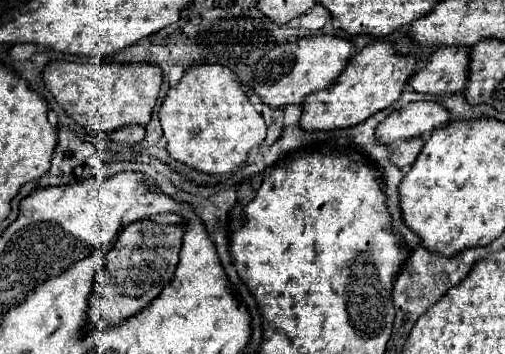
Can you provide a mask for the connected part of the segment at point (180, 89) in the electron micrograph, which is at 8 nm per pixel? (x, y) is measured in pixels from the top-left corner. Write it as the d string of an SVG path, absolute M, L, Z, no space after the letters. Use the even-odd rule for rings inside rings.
M219 64L187 68L181 82L167 92L167 96L159 108L159 120L161 120L163 134L167 138L169 156L197 172L205 172L205 174L227 174L233 168L241 166L247 160L249 152L265 140L265 132L267 132L263 116L259 112L255 112L249 98L241 90L241 84L235 78L235 74L229 68L219 66Z

